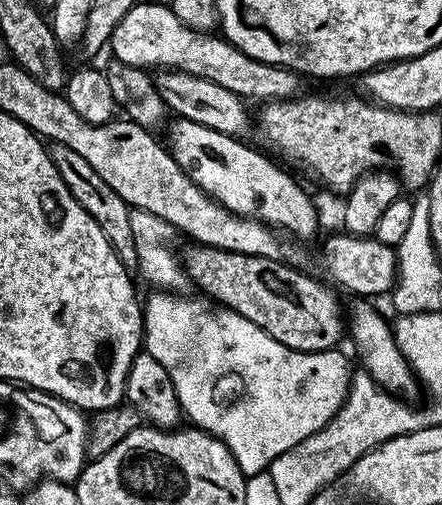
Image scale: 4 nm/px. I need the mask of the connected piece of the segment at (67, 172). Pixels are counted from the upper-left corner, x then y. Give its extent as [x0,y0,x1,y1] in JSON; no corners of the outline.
[48,144,137,270]

